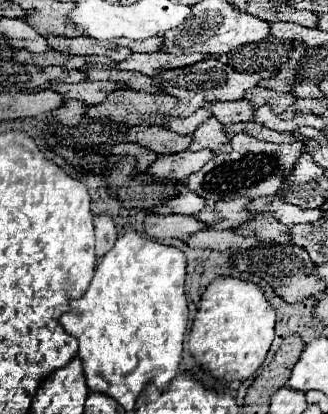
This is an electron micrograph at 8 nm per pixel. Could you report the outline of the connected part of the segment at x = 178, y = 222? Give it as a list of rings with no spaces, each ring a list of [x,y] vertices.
[[[147,215],[143,221],[143,231],[151,239],[185,239],[201,229],[205,229],[205,223],[193,219],[191,215]]]

